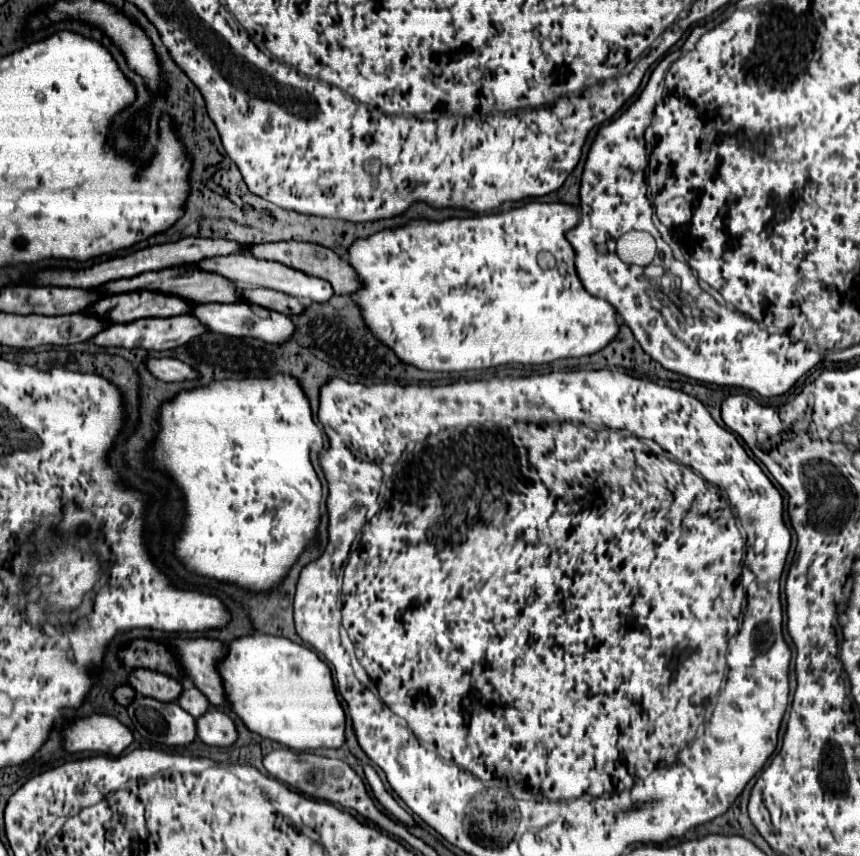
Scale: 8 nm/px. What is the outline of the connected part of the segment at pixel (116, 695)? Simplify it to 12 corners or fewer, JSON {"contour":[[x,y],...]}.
{"contour":[[118,686],[112,692],[112,698],[128,706],[134,698],[130,686]]}

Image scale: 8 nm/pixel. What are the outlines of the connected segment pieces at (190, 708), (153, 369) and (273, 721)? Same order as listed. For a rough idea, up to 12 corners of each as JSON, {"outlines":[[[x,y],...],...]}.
{"outlines":[[[184,686],[176,702],[190,716],[200,716],[210,708],[200,690]],[[148,358],[162,382],[184,382],[196,372],[176,358]],[[250,634],[218,662],[250,732],[340,748],[330,668],[288,638]]]}

